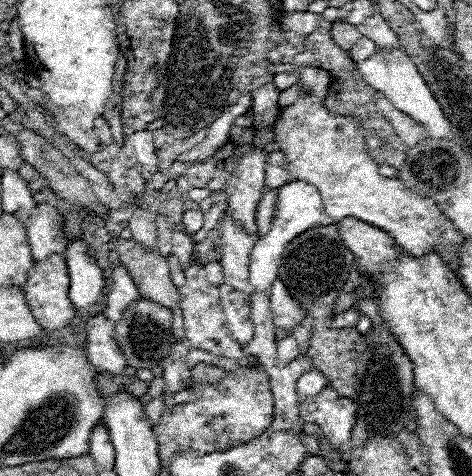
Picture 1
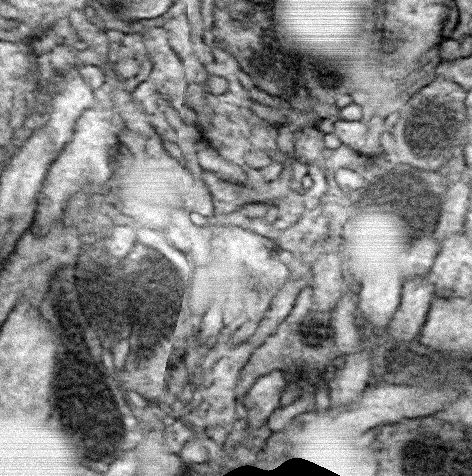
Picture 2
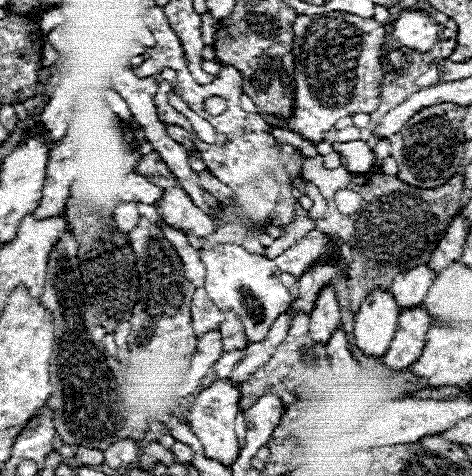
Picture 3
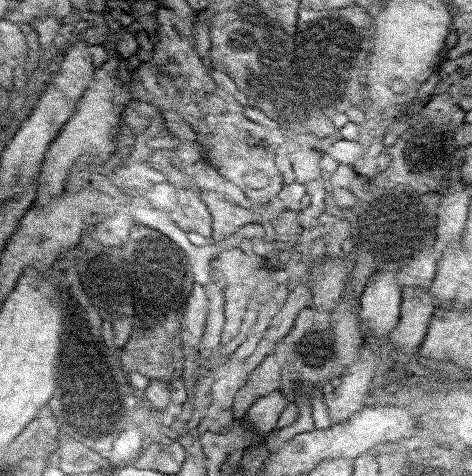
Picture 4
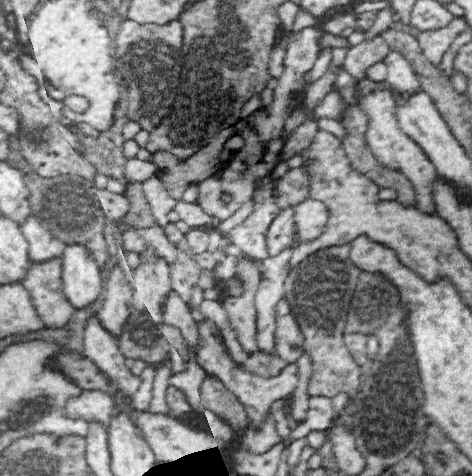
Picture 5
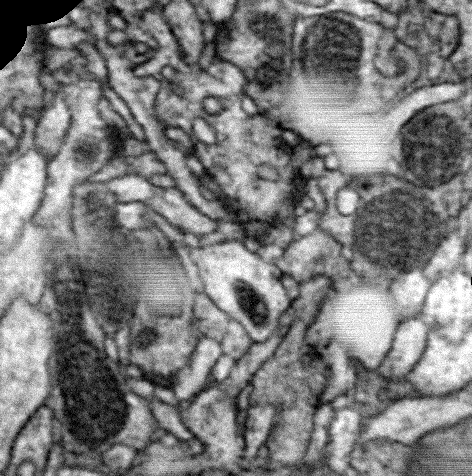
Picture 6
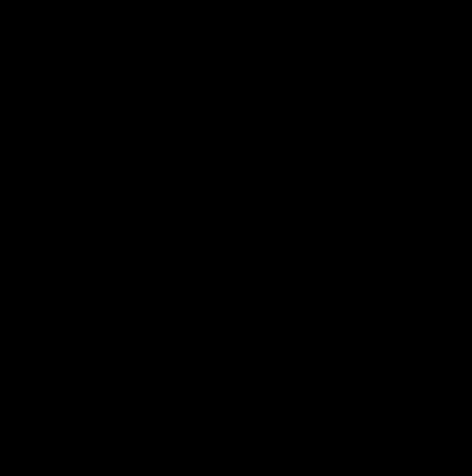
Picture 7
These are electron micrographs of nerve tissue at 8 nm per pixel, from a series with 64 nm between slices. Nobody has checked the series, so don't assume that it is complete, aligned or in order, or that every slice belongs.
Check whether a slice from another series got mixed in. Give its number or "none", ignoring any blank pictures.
none

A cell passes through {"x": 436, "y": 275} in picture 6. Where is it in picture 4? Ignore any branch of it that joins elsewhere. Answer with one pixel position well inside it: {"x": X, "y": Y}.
{"x": 453, "y": 213}

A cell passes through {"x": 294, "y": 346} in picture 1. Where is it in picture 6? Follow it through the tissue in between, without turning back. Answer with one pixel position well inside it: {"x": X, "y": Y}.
{"x": 210, "y": 418}

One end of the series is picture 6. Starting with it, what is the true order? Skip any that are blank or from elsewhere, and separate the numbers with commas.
6, 3, 2, 4, 5, 1

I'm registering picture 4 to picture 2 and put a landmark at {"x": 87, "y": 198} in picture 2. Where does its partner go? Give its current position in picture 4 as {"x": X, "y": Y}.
{"x": 88, "y": 178}

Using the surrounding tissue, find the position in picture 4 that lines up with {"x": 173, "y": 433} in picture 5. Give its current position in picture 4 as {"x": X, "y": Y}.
{"x": 290, "y": 452}

